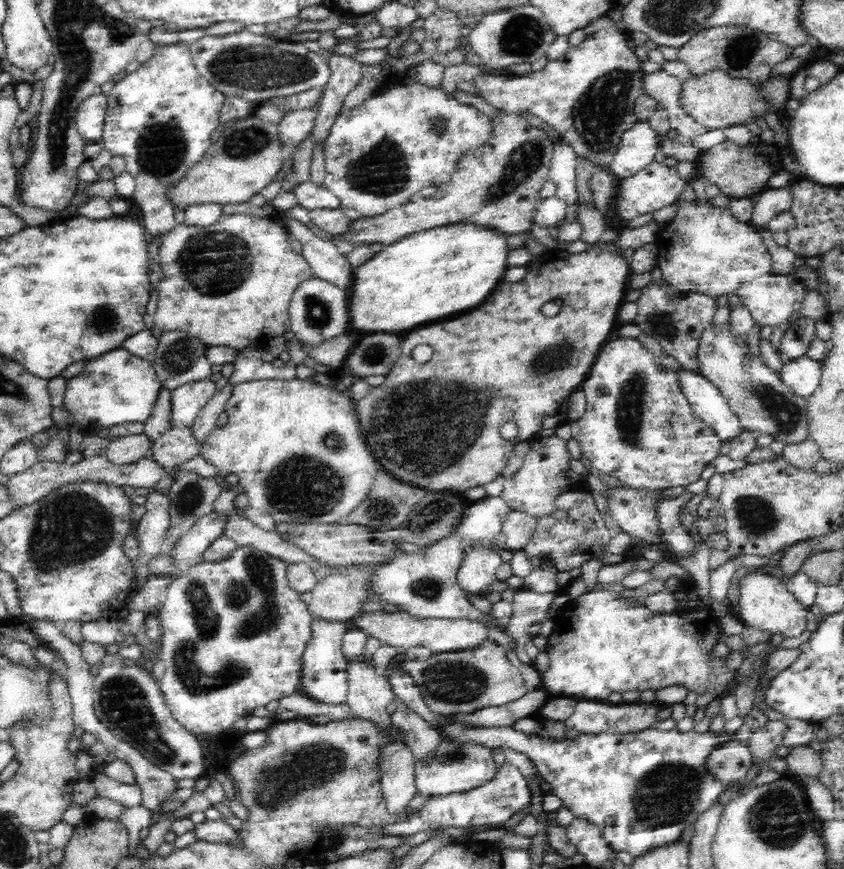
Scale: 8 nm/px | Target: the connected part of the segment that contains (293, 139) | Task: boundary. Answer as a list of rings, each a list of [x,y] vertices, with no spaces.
[[[320,102],[312,106],[310,110],[294,110],[288,112],[278,124],[278,137],[286,147],[292,151],[311,133],[314,128],[314,119],[316,119]]]

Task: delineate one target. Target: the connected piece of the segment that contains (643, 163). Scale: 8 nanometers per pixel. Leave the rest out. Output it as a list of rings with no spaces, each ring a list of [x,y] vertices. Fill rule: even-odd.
[[[640,120],[631,129],[624,131],[608,162],[608,173],[620,180],[629,178],[652,164],[660,149],[656,134],[648,122]]]

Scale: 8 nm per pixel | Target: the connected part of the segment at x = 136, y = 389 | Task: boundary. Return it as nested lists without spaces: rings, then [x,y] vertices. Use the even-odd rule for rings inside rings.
[[[121,346],[88,362],[81,373],[67,380],[63,408],[72,414],[73,424],[88,434],[96,428],[146,422],[160,389],[153,362],[132,355]]]

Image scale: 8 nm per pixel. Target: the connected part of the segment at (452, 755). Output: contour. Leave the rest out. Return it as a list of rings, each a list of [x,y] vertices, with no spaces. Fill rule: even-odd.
[[[441,738],[433,753],[428,759],[415,757],[413,760],[413,780],[416,781],[417,793],[430,798],[464,793],[482,786],[493,777],[496,771],[494,749],[480,746],[479,743],[469,741],[454,741],[454,739]]]

